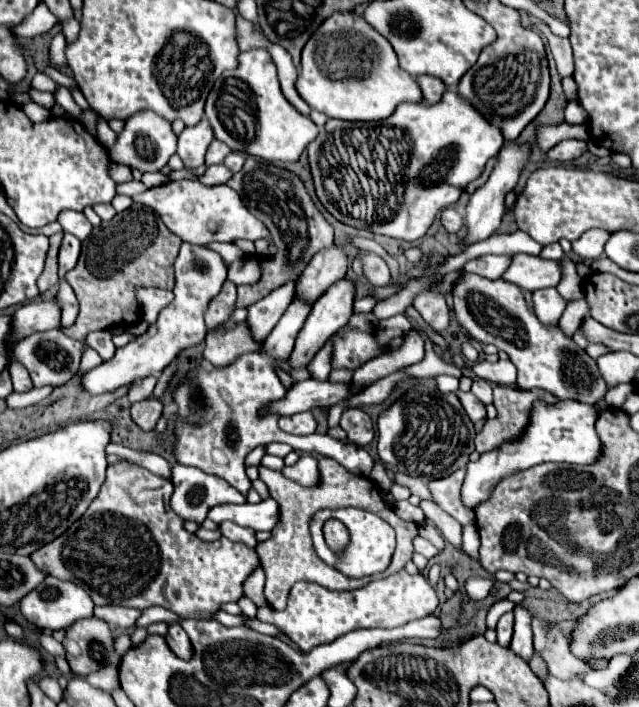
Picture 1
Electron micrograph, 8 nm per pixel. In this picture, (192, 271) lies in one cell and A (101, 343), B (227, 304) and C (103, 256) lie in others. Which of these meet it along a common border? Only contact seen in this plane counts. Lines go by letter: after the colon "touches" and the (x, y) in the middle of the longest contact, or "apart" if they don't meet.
A: touches (112, 356)
B: touches (207, 305)
C: touches (174, 262)

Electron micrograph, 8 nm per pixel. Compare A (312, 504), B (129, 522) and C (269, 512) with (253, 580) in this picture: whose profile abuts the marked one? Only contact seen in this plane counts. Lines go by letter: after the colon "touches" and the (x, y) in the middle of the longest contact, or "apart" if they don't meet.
A: touches (264, 583)
B: touches (246, 578)
C: apart

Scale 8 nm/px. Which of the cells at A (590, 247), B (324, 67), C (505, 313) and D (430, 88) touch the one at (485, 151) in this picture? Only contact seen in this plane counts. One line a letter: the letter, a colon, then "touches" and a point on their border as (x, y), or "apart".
A: apart
B: touches (398, 105)
C: apart
D: touches (435, 103)

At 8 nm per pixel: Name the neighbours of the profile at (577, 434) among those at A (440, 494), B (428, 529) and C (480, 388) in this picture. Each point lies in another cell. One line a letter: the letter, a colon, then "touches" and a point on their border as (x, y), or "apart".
A: touches (460, 491)
B: apart
C: apart

